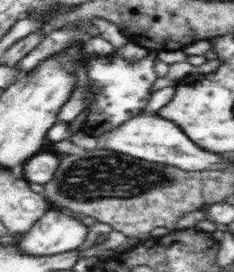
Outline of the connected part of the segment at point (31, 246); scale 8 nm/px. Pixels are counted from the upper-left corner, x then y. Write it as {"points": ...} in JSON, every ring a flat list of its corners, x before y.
{"points":[[52,208,41,219,22,234,16,245,26,254,51,256,70,249,76,249,84,243,88,228,80,221,68,216,63,210]]}

